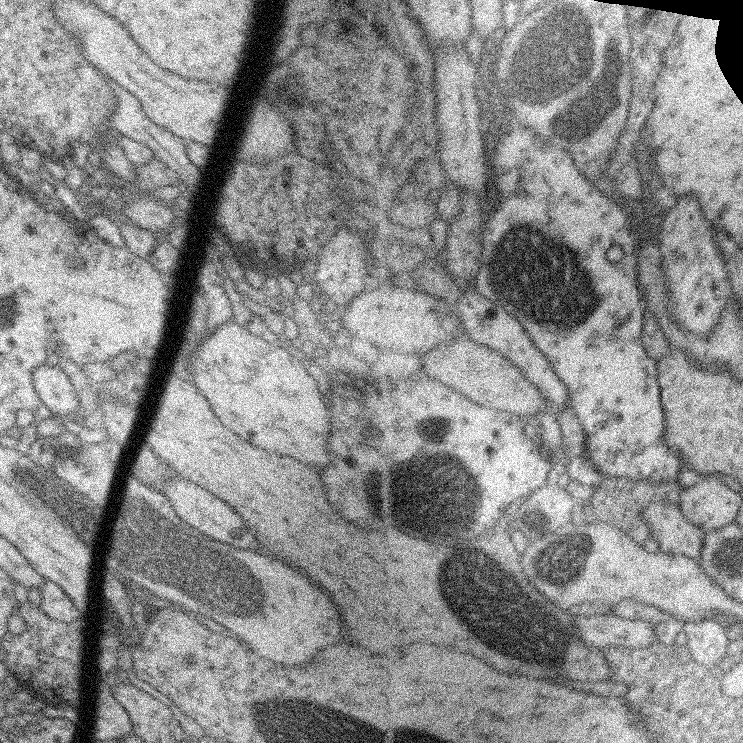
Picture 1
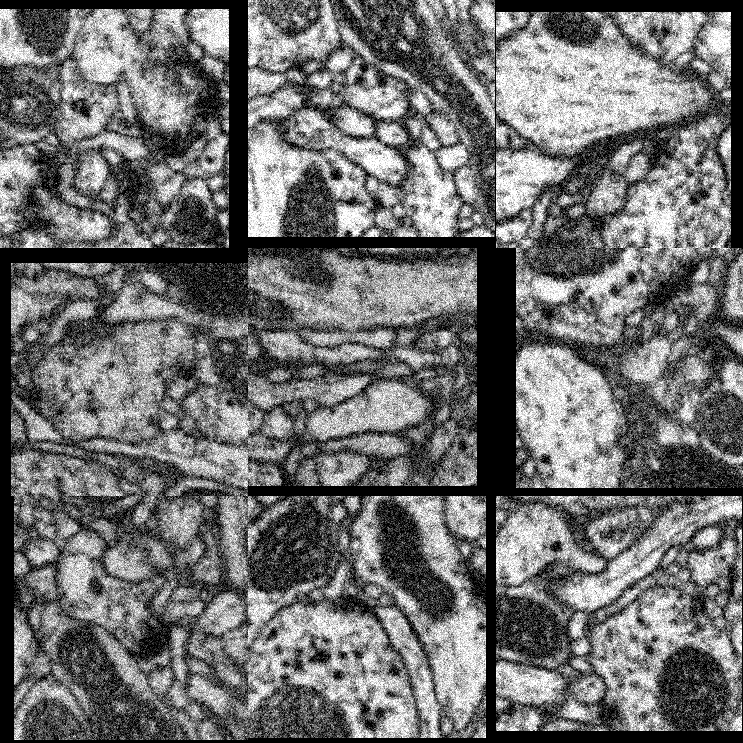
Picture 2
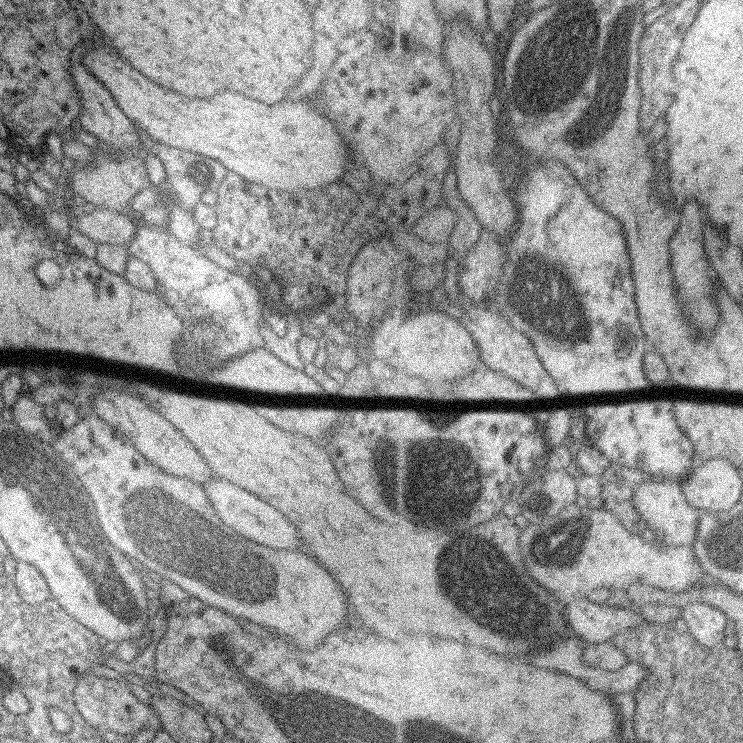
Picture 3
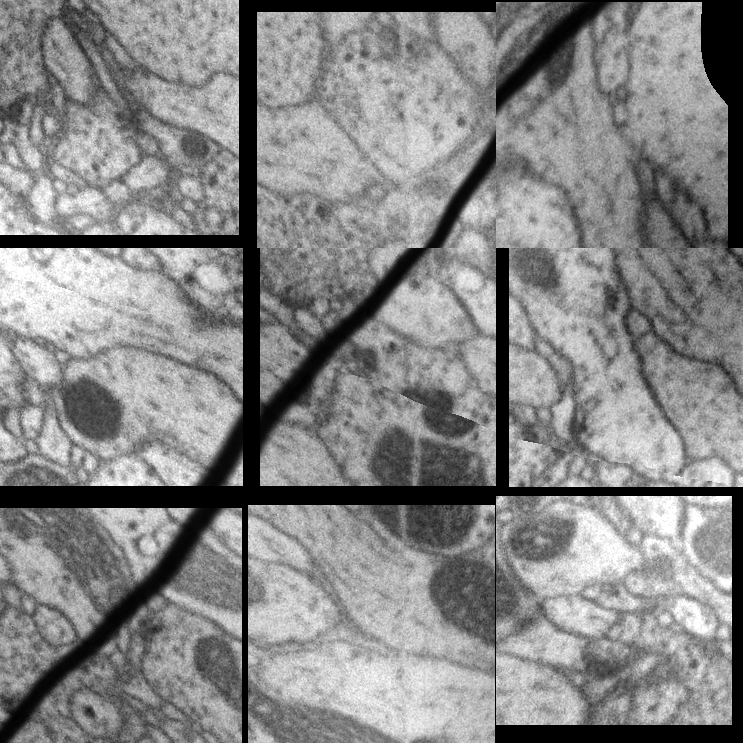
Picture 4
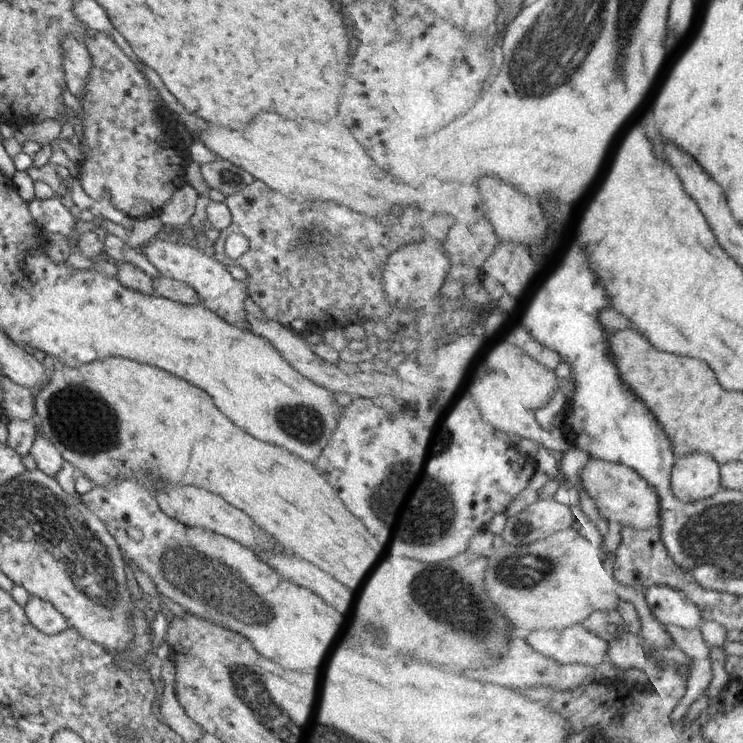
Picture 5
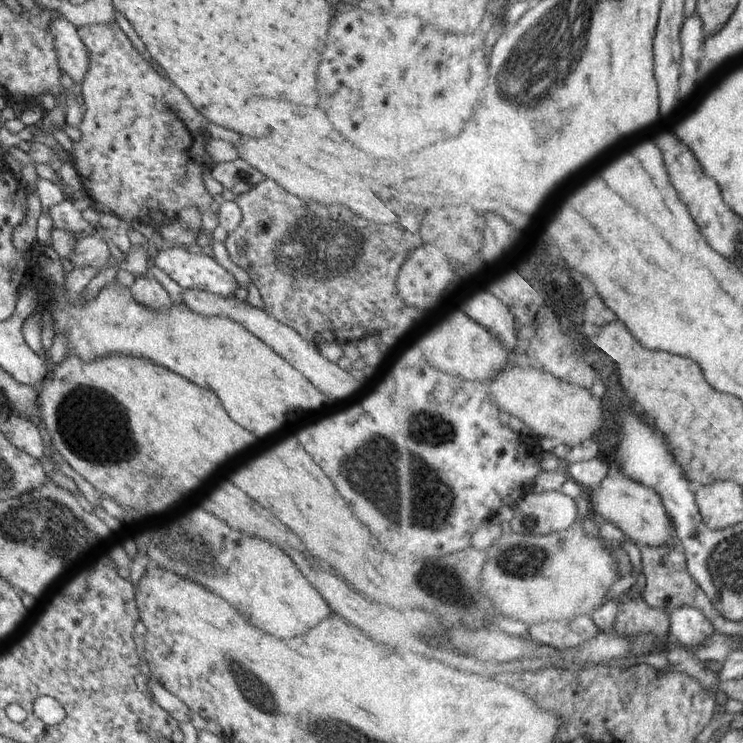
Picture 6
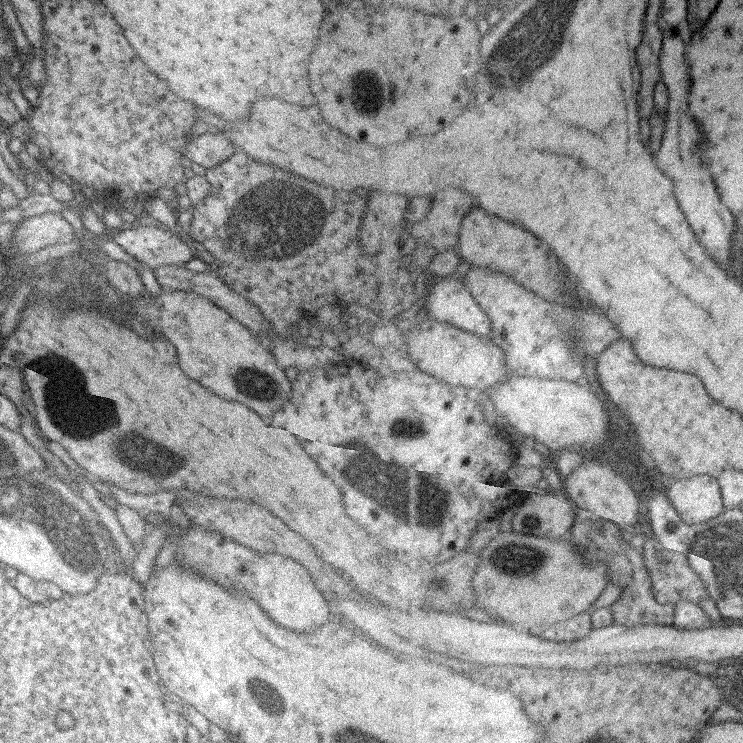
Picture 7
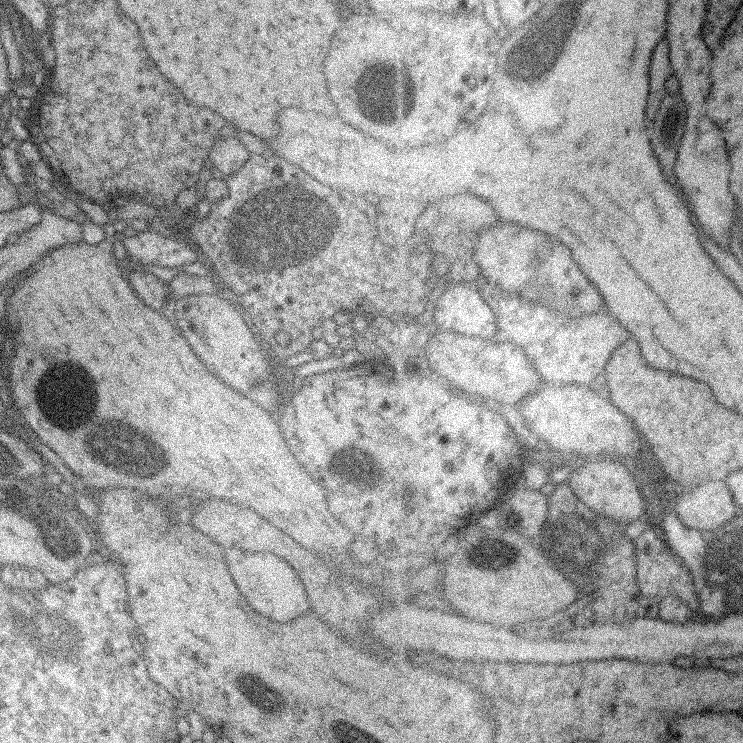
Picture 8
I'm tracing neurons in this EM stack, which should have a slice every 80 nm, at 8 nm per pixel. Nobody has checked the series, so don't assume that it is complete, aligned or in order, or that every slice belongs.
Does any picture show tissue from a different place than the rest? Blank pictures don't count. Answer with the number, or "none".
2

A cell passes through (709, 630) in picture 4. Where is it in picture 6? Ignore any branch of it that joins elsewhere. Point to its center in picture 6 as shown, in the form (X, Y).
(688, 625)

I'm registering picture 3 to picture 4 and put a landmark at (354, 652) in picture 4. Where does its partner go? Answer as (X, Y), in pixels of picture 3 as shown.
(353, 635)

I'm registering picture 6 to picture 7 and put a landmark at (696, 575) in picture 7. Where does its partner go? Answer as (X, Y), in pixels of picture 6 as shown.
(692, 576)

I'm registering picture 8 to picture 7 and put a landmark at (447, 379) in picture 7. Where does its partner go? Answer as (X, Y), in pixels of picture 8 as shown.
(460, 383)

